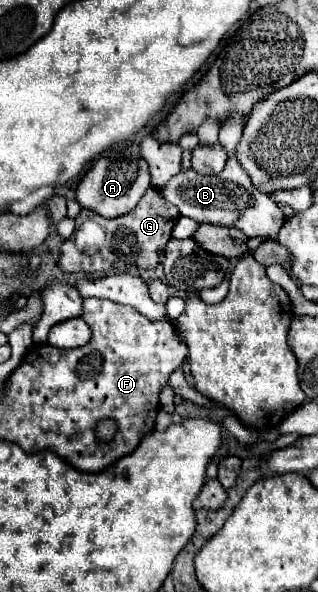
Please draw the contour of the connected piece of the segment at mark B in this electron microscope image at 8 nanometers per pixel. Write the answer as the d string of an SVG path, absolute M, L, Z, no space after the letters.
M232 115L232 119L228 119L228 123L220 127L220 145L228 153L226 167L220 175L200 175L200 173L194 173L192 169L186 173L180 171L178 177L172 177L168 185L164 185L160 191L170 203L178 207L182 217L190 217L200 223L208 221L214 225L236 227L244 231L248 237L258 235L266 239L276 239L278 231L284 225L284 213L280 211L280 207L272 201L268 193L262 193L260 189L254 187L248 173L236 159L236 145L240 143L240 135L244 129L242 125L244 125L242 119L236 119L236 115Z

